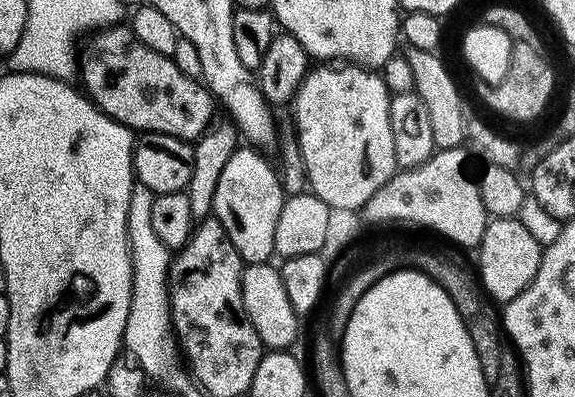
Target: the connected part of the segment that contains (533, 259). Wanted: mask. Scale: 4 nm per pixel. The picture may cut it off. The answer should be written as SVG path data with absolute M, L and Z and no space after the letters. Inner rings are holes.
M494 218L486 225L483 238L476 247L478 266L476 273L483 290L495 303L505 304L523 290L538 270L544 247L524 228L524 224L513 218Z

